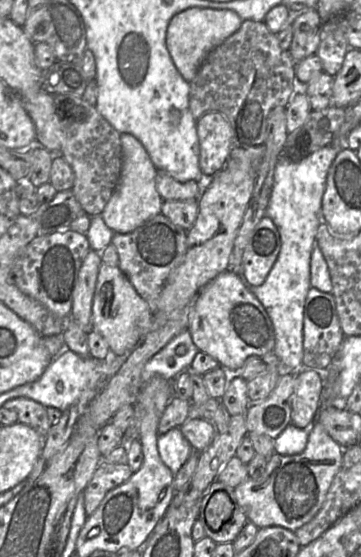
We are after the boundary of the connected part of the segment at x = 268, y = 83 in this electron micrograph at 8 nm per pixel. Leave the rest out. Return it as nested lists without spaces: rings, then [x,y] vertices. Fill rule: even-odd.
[[[244,20],[238,31],[207,55],[190,82],[189,108],[196,120],[207,112],[220,112],[232,128],[232,147],[224,168],[255,171],[257,176],[257,167],[265,152],[269,113],[278,106],[287,107],[298,89],[295,62],[281,48],[277,35],[264,22]]]

